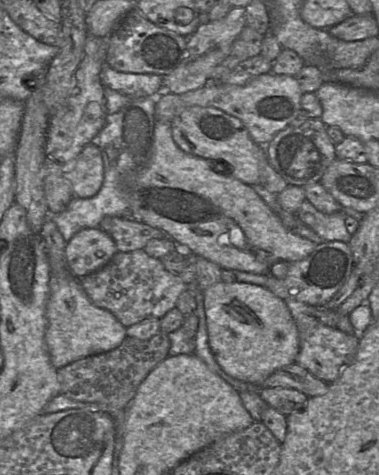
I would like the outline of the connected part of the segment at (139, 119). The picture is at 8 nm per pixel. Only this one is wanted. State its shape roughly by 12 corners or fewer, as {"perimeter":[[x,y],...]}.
{"perimeter":[[101,69],[131,97],[95,144],[104,179],[51,216],[67,243],[106,216],[132,218],[126,180],[154,154],[162,76]]}

